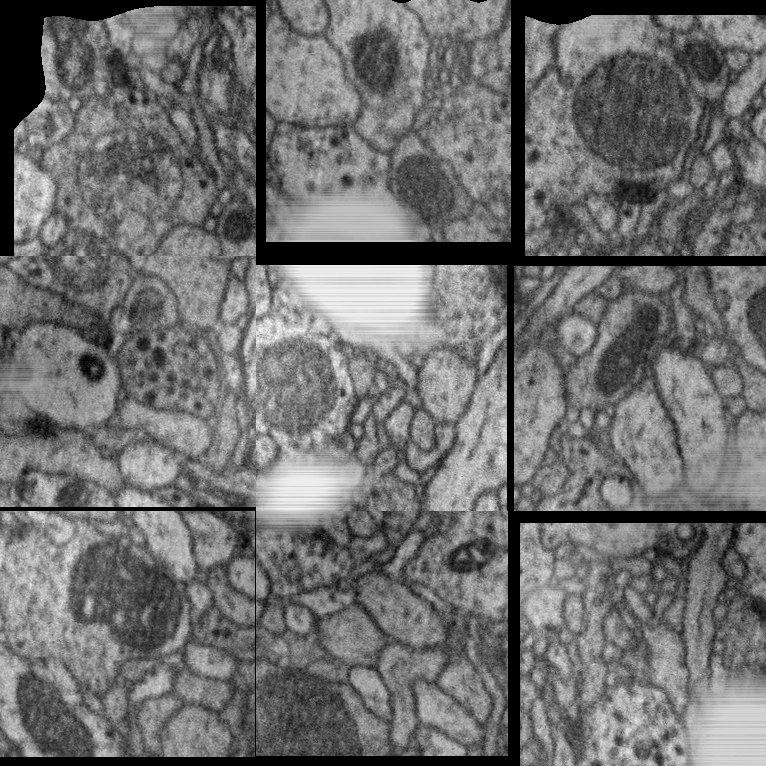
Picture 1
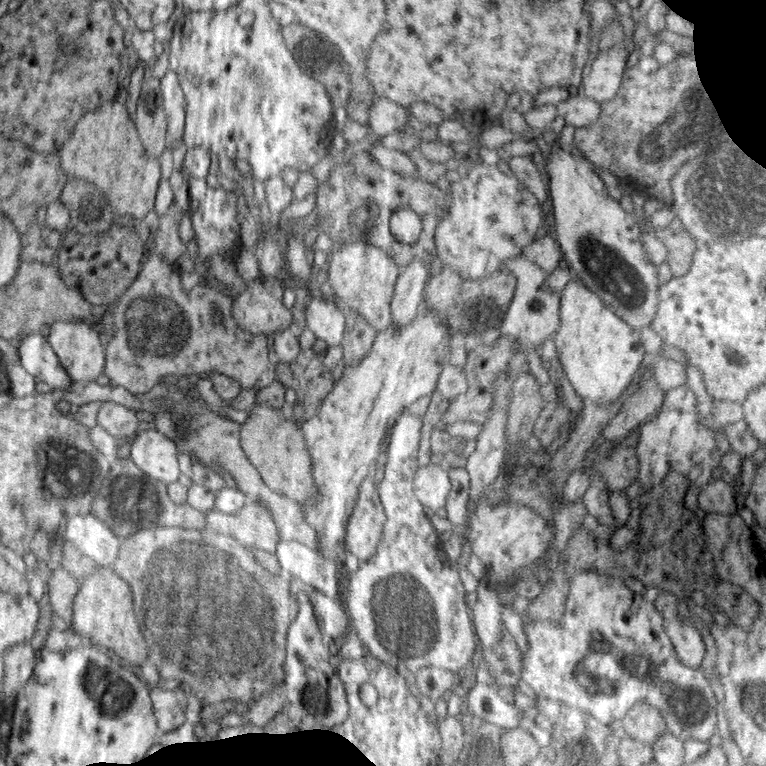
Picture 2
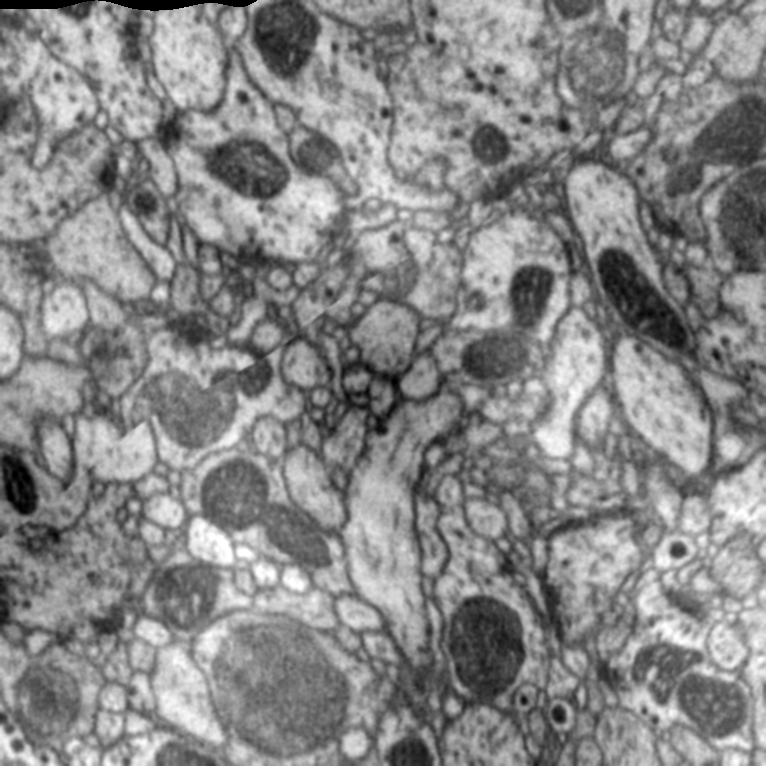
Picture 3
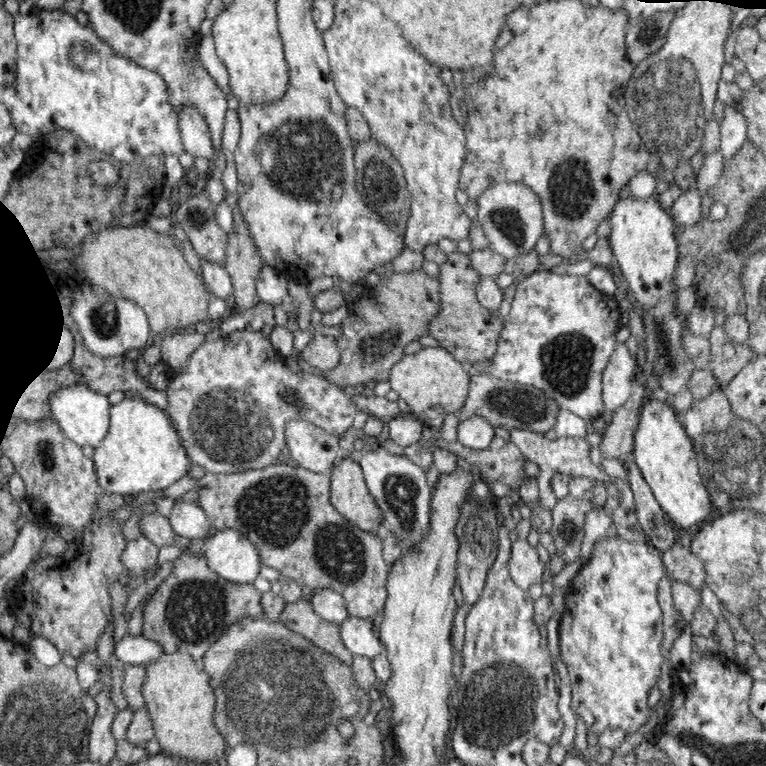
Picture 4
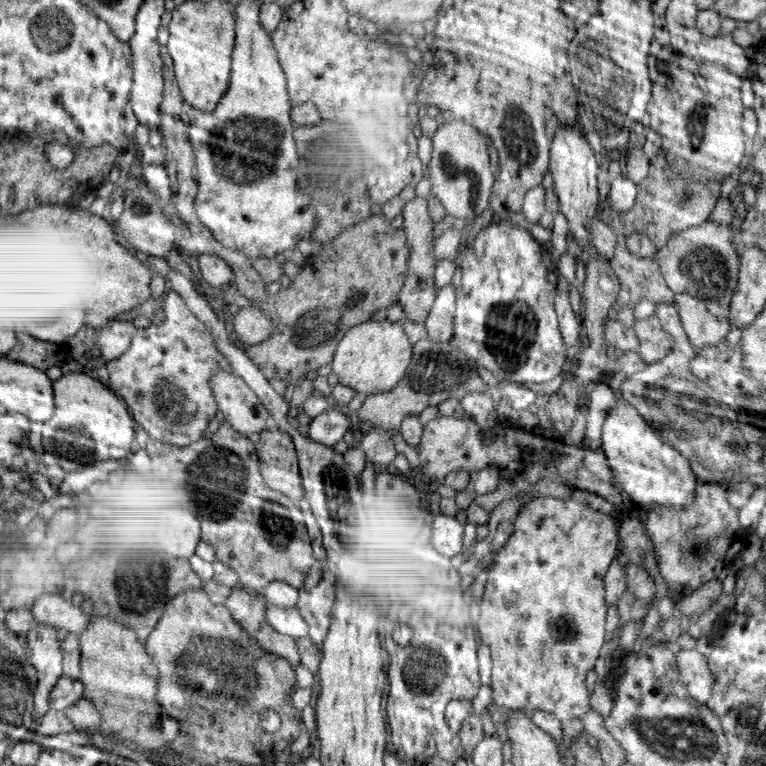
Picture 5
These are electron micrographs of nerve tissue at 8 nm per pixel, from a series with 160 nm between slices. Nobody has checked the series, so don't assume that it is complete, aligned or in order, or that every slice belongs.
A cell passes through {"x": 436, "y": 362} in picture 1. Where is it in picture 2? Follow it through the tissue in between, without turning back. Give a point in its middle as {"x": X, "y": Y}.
{"x": 364, "y": 276}

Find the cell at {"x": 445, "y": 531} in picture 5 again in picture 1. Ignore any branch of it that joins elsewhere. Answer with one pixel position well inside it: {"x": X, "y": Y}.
{"x": 544, "y": 608}

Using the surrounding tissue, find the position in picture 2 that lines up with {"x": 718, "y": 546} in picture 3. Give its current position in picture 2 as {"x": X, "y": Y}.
{"x": 647, "y": 508}

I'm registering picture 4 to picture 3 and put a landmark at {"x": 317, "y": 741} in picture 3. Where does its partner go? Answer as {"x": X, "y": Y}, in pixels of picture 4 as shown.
{"x": 319, "y": 756}

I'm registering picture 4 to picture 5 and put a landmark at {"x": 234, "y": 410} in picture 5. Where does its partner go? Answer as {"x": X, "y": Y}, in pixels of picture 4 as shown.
{"x": 291, "y": 431}

